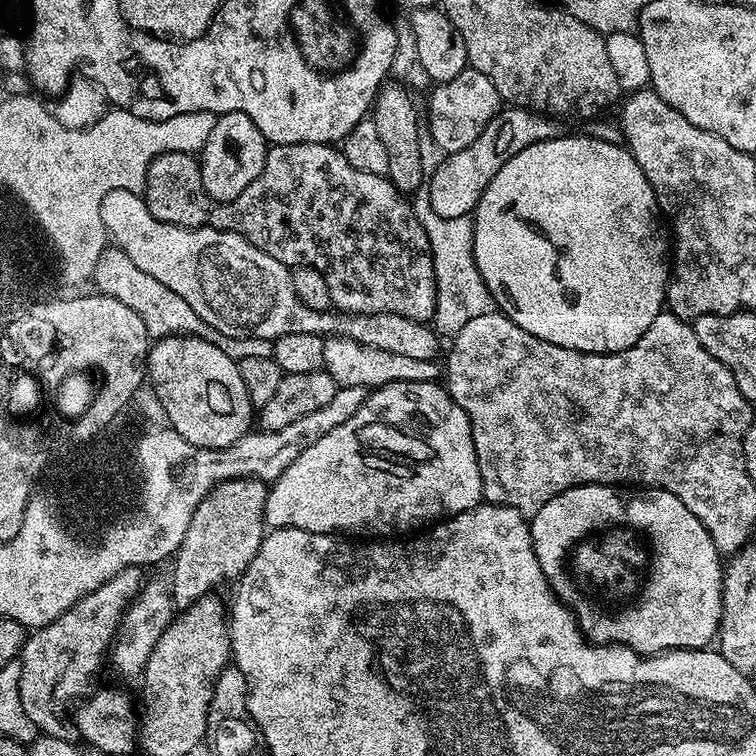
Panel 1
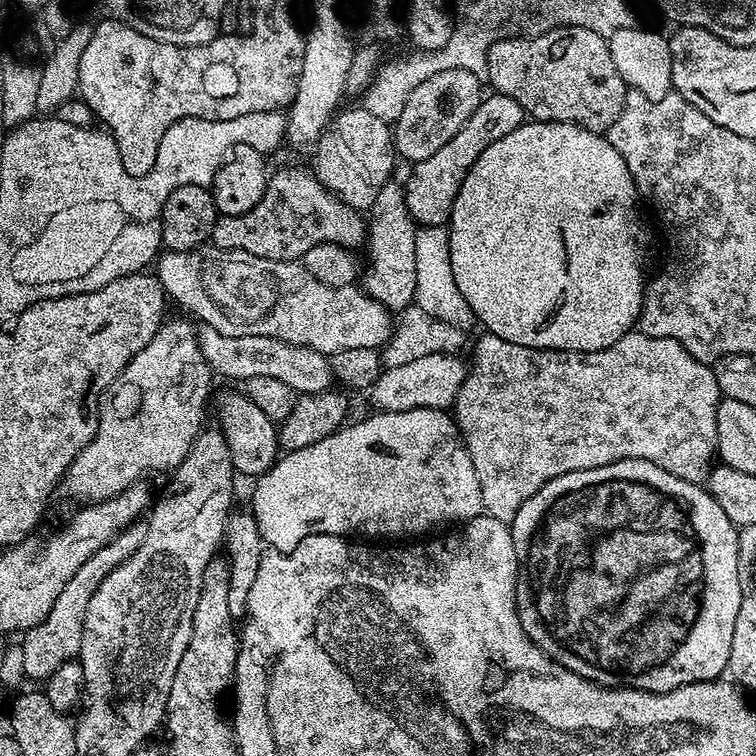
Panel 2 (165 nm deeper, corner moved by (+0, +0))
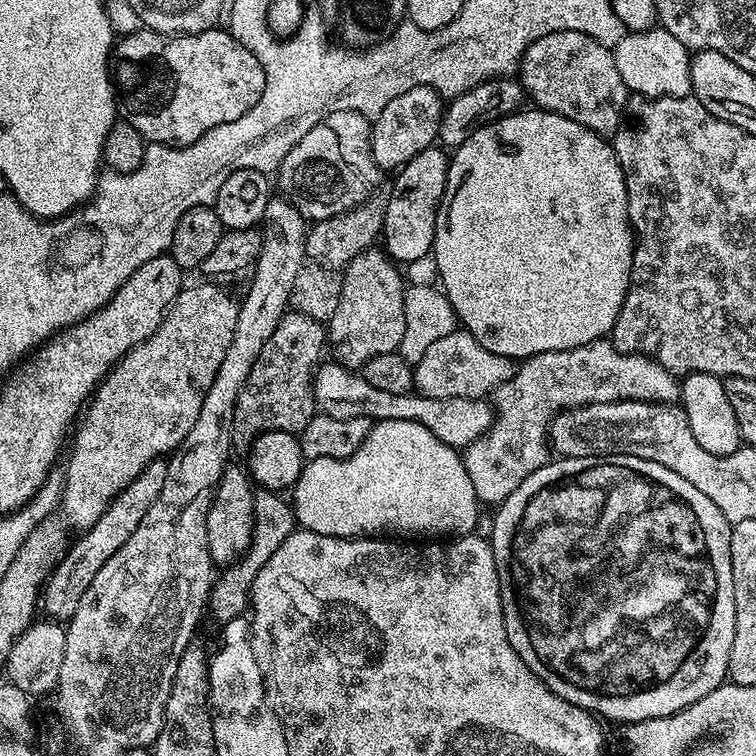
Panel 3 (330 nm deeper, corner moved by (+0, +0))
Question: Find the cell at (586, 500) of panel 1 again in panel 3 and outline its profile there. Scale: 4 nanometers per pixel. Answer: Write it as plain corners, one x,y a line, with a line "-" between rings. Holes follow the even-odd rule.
597,456
591,466
583,468
586,469
577,476
564,476
557,484
552,484
551,467
534,470
534,474
530,474
530,478
526,478
522,486
518,486
518,490
514,490
514,494
510,494
510,498
506,498
495,509
496,517
492,520
490,543
494,562
498,566
502,614
508,612
506,638
510,646
514,646
518,658
522,658
522,662
530,666
532,673
554,695
605,721
635,722
673,716
675,712
682,711
686,706
698,702
698,698
720,687
728,675
730,646
734,646
736,629
734,574
730,562
731,527
722,510
718,510
718,506
714,506
714,502
710,502
710,498
706,498
702,490
690,486
685,480
678,480
674,470
666,470
666,466
658,466
657,463
648,461
642,463
633,456
-
604,544
617,547
616,556
620,559
608,569
604,569
-
560,676
568,676
568,680
580,680
580,684
584,684
584,676
588,676
588,692
580,692
580,688
572,688
572,684
560,685

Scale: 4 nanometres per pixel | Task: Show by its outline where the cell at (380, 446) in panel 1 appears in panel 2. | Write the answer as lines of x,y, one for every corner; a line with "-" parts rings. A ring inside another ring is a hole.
415,408
401,412
377,411
375,415
357,424
349,423
340,427
333,436
327,436
322,442
314,442
314,446
284,452
255,481
250,511
258,522
260,539
268,548
289,552
298,546
298,542
318,534
345,538
389,536
392,539
389,541
396,542
401,538
423,537
431,533
428,531
435,524
456,526
484,512
474,462
470,462
460,429
447,411

